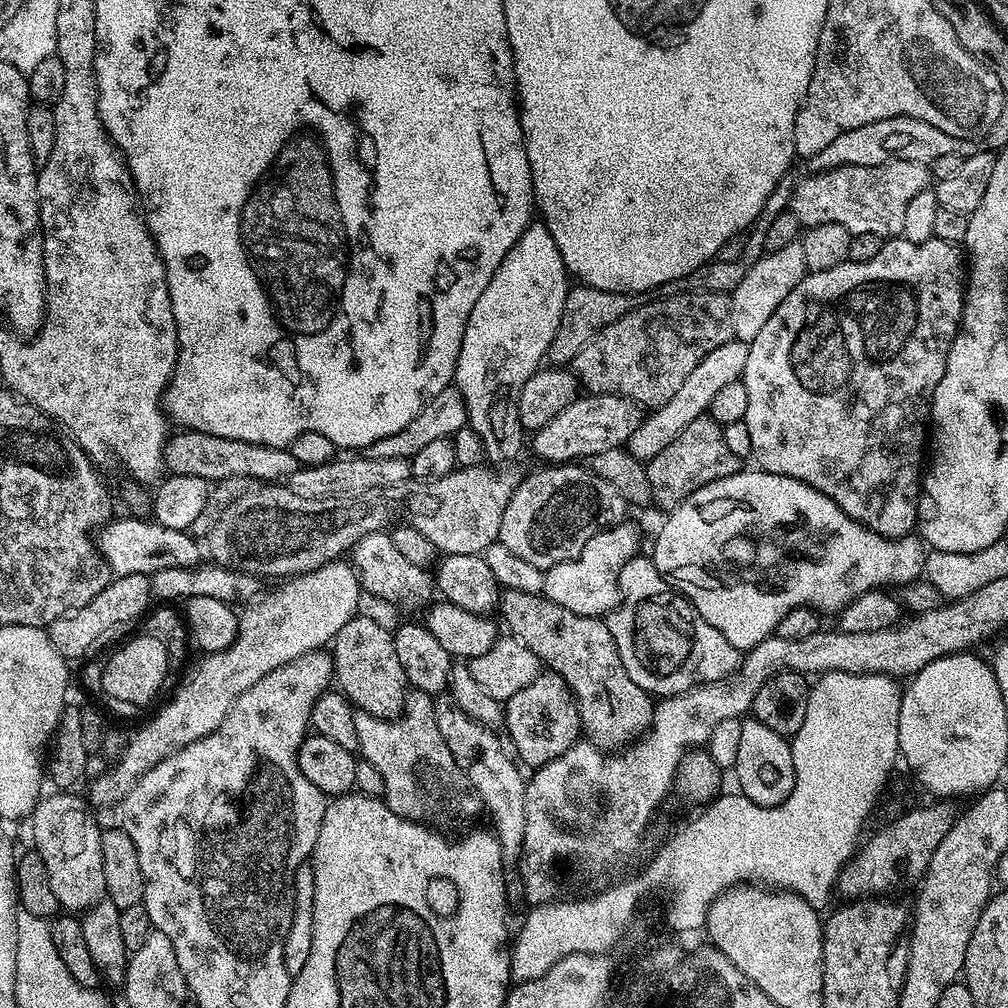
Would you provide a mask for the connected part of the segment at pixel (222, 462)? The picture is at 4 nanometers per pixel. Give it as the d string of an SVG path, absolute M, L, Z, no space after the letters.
M180 430L164 448L164 467L171 475L202 476L212 482L242 480L245 482L284 482L298 470L294 454L288 448L267 448L247 444L234 438L218 438L214 434Z

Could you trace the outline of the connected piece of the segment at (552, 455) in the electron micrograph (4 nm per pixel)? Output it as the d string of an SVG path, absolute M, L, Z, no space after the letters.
M584 394L567 404L546 426L535 429L530 440L530 448L544 459L559 466L575 461L576 456L587 458L598 454L602 450L618 448L628 443L632 429L638 423L637 405L623 396L615 394Z

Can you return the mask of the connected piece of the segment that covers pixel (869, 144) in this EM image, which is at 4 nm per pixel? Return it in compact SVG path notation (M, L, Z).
M895 116L882 118L878 122L866 122L866 126L854 126L854 130L846 130L846 134L838 134L826 150L818 150L818 154L807 157L809 173L825 172L831 168L840 168L844 164L850 166L882 166L892 160L905 160L931 165L934 158L942 158L942 154L958 154L961 158L972 155L972 140L959 140L956 136L946 134L946 130L938 130L938 126L930 126L930 122L922 122L922 118Z

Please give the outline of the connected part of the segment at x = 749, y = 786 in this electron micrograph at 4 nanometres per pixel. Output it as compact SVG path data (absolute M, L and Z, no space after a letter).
M755 718L745 719L738 734L735 772L740 783L739 791L746 799L753 800L761 808L773 808L784 801L794 784L796 775L792 765L792 745L785 737L770 730L770 726L762 726L762 722Z

